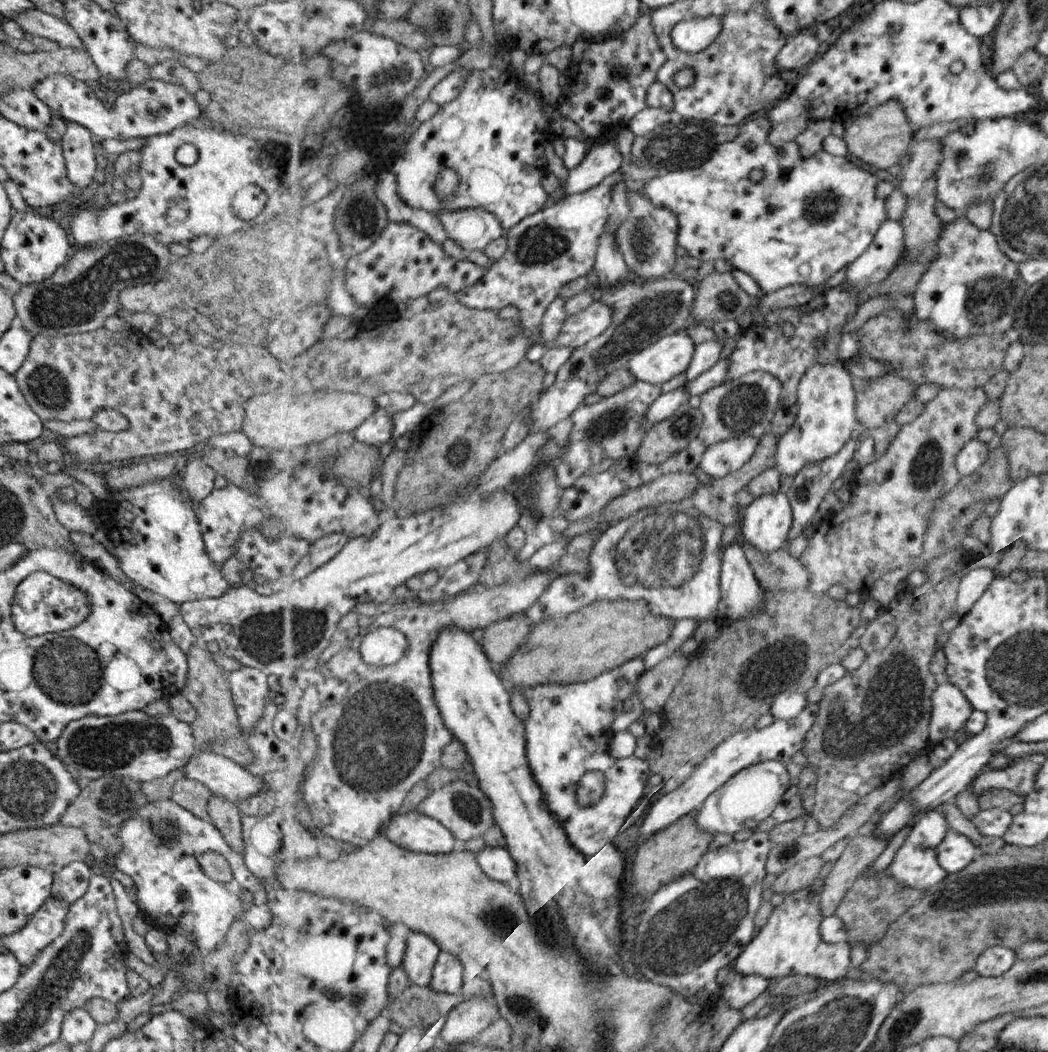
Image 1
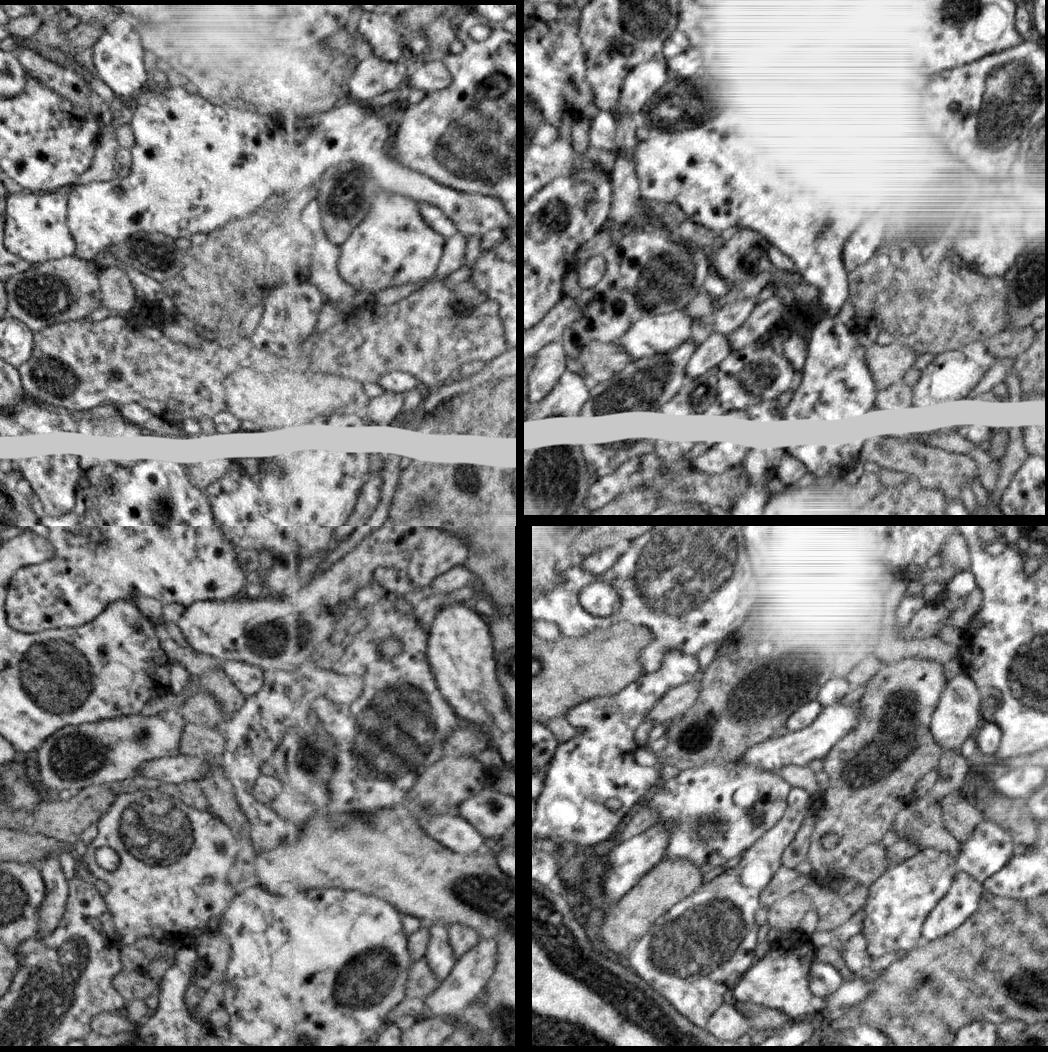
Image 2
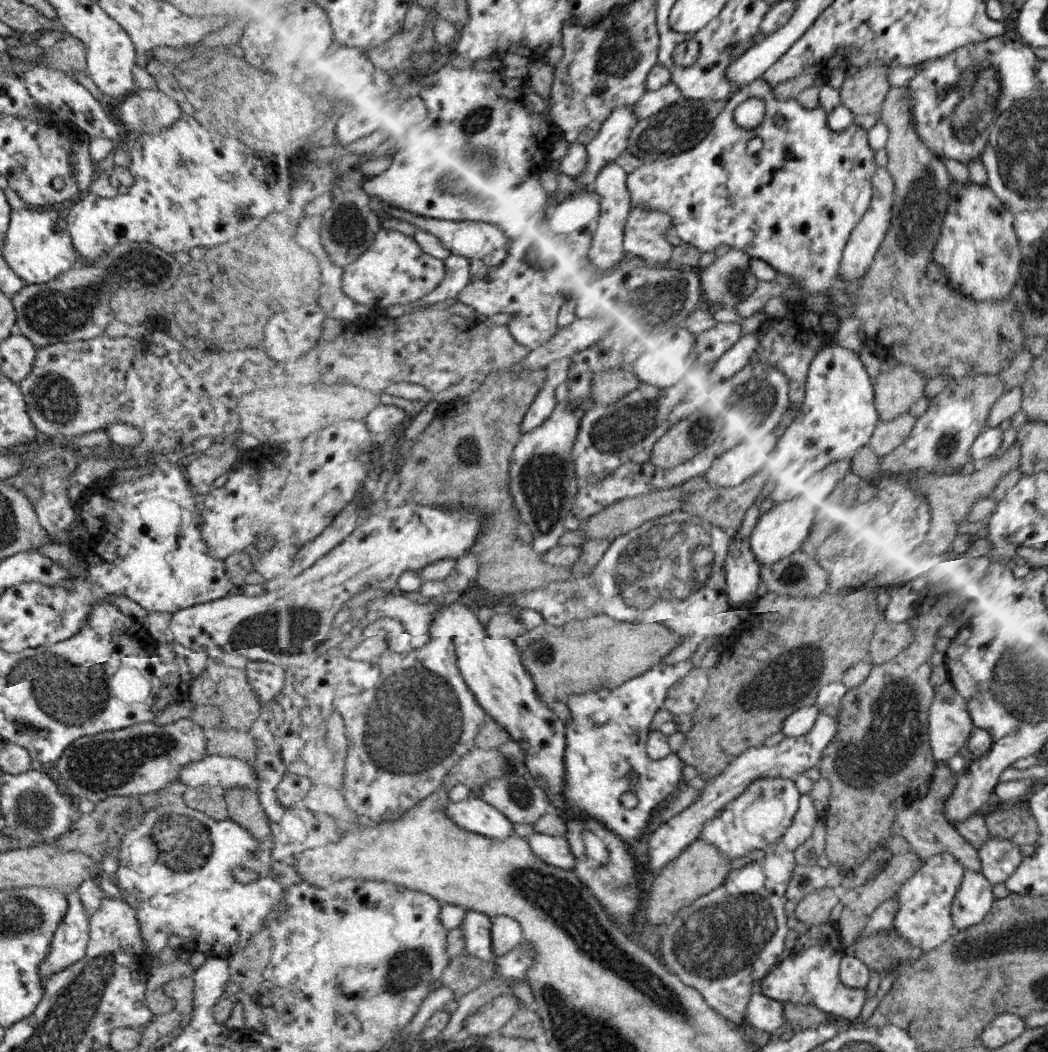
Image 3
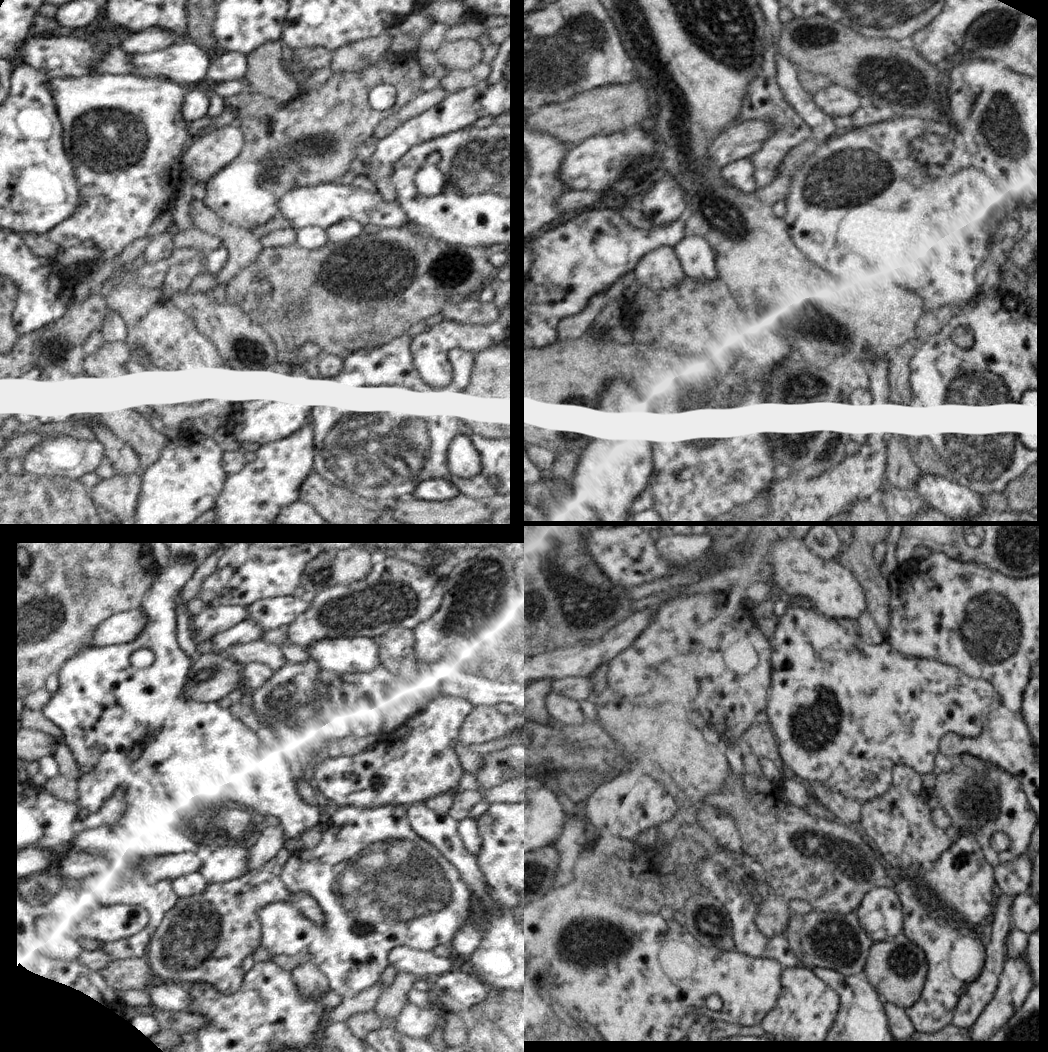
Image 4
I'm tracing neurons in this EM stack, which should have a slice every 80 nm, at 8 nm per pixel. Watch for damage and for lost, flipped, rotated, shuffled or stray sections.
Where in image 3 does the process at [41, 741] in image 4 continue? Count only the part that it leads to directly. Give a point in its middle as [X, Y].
[867, 92]

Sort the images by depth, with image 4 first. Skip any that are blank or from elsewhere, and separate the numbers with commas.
4, 2, 3, 1

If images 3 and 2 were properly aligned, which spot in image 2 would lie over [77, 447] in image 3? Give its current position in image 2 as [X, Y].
[75, 421]

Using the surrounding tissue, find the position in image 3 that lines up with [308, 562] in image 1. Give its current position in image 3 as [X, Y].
[309, 556]

